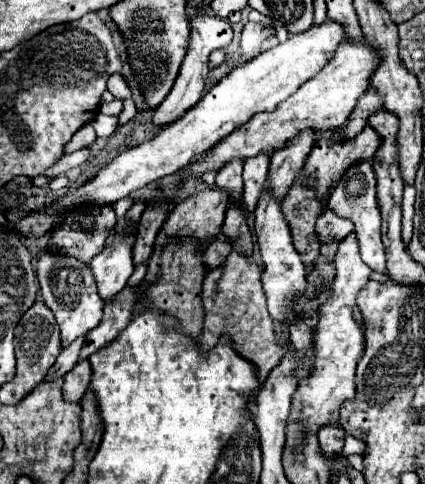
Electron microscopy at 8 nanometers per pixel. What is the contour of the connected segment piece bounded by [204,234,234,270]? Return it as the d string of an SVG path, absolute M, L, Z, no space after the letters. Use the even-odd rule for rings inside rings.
M218 236L216 238L216 242L212 242L212 244L208 244L208 248L204 250L204 266L208 266L208 270L214 270L214 268L218 268L226 258L228 258L228 254L232 252L232 244L226 240L226 236Z

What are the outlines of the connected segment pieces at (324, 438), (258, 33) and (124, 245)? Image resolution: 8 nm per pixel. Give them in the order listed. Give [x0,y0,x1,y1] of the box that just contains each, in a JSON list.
[[318,426,344,458],[240,22,276,58],[90,220,134,302]]

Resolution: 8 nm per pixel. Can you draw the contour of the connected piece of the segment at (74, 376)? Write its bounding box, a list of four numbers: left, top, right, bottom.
[64,362,92,402]

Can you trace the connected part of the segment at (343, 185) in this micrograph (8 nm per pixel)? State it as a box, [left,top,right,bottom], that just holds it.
[328,160,386,274]

